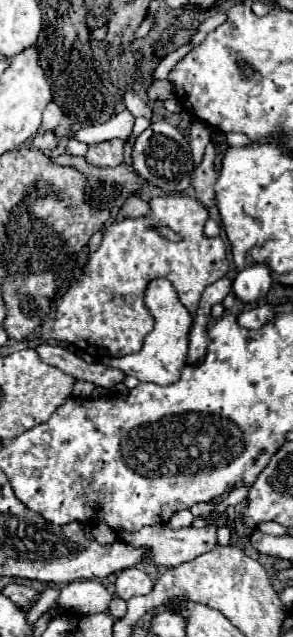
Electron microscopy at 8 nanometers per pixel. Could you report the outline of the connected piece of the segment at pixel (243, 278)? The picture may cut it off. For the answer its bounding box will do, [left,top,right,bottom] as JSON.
[233,263,273,303]

